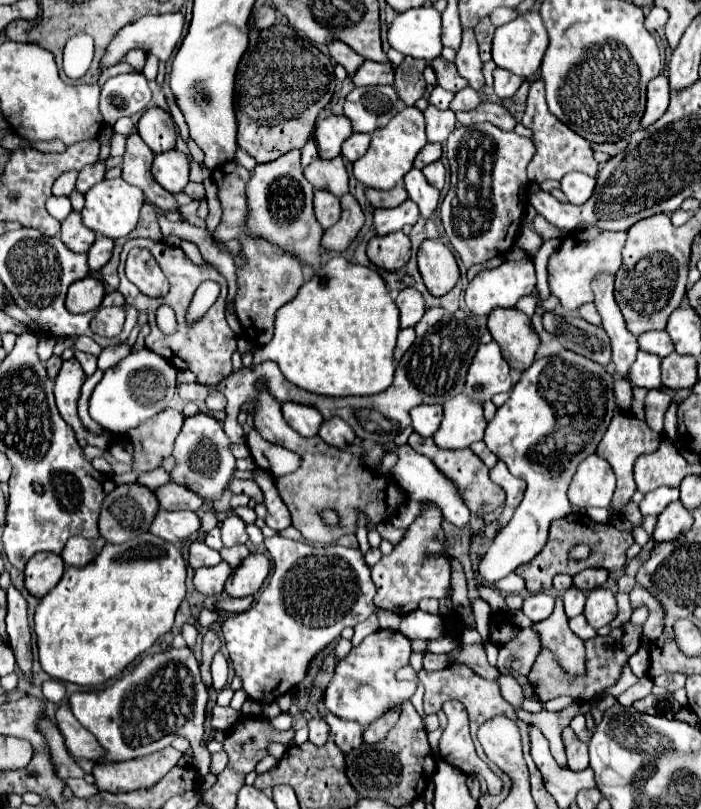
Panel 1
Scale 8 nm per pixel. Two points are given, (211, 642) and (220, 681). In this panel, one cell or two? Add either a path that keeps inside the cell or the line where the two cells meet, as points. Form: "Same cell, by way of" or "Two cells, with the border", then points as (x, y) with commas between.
Two cells, with the border (213, 687), (213, 680), (211, 680), (211, 664), (214, 655), (219, 650), (221, 650)

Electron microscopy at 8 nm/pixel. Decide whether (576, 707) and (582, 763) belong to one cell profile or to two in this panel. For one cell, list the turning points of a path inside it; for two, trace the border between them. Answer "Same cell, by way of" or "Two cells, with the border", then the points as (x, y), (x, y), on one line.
Two cells, with the border (566, 768), (566, 744), (563, 742), (562, 733), (564, 732), (565, 728), (569, 727)

